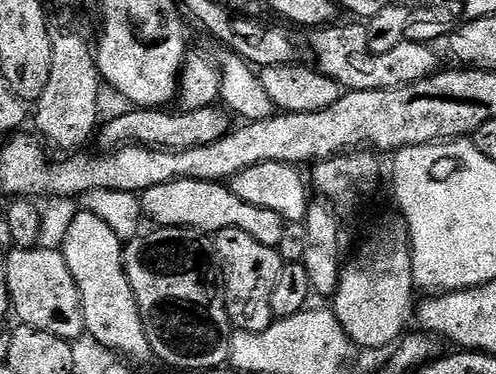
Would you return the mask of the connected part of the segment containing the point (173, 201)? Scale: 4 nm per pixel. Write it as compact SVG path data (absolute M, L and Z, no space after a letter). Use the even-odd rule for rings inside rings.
M174 180L165 182L165 186L153 186L153 190L145 190L141 194L142 215L152 220L152 225L160 228L193 228L204 234L214 234L226 228L245 230L245 234L253 234L261 246L278 248L282 236L285 235L285 226L288 221L281 218L281 214L273 214L273 210L261 210L261 206L253 206L237 194L233 194L226 183L201 182L200 180Z

